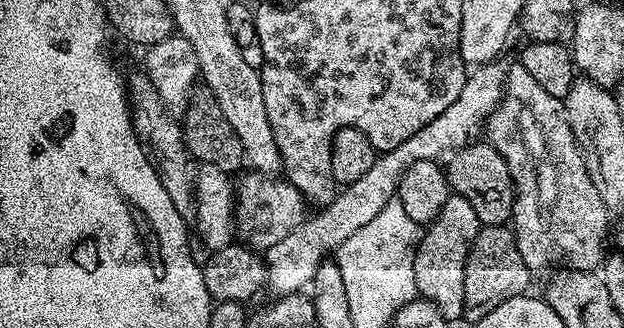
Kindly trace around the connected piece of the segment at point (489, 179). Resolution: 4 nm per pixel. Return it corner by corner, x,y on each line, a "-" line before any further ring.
471,142
459,148
445,161
446,181
453,195
468,198
476,218
483,226
487,224
506,224
514,215
514,179
508,170
508,162
488,142

